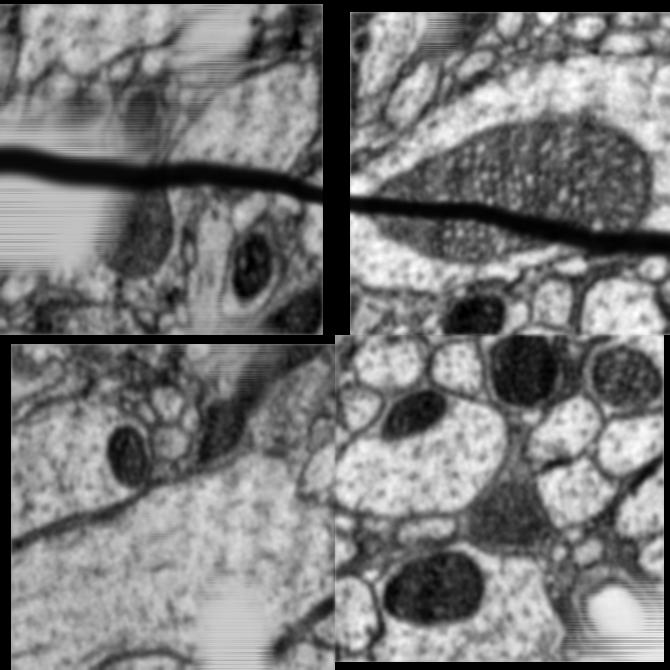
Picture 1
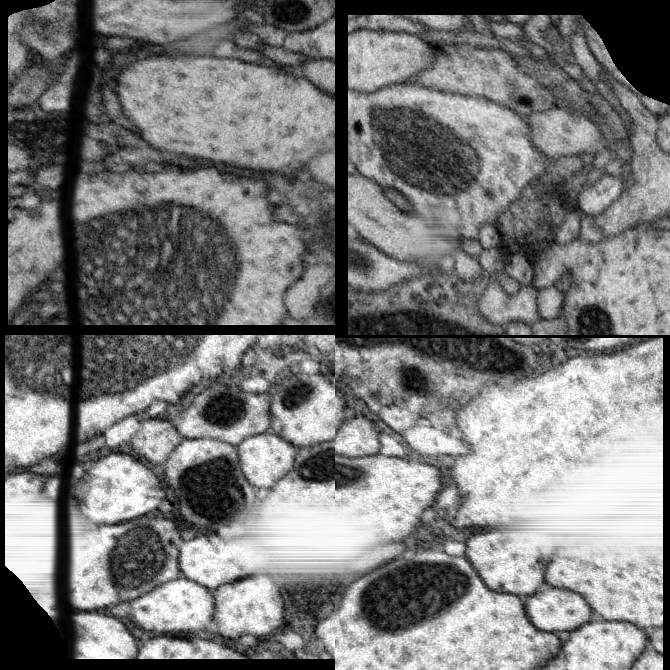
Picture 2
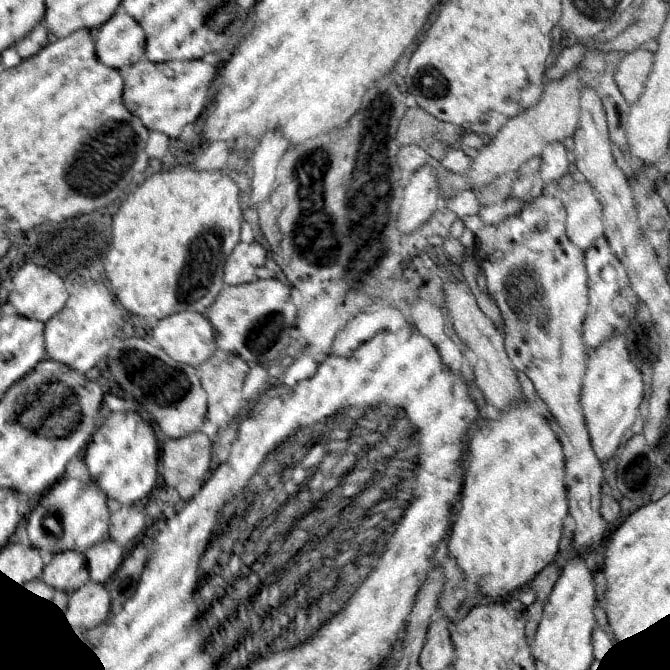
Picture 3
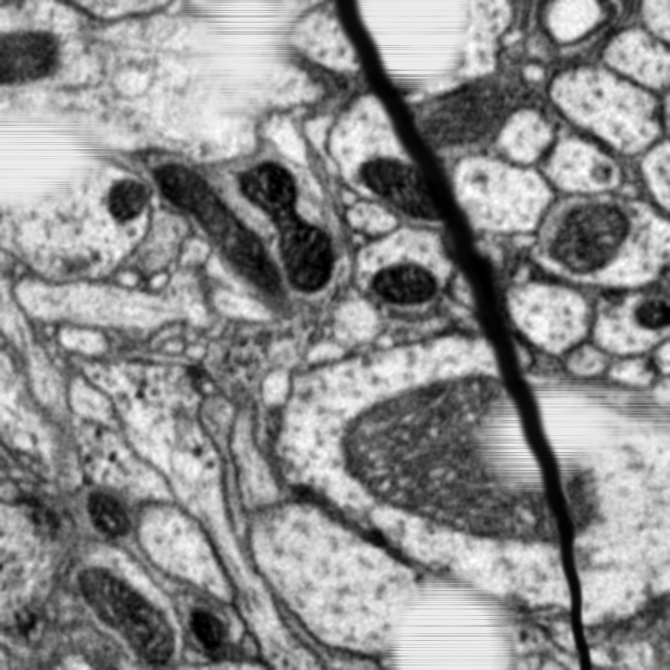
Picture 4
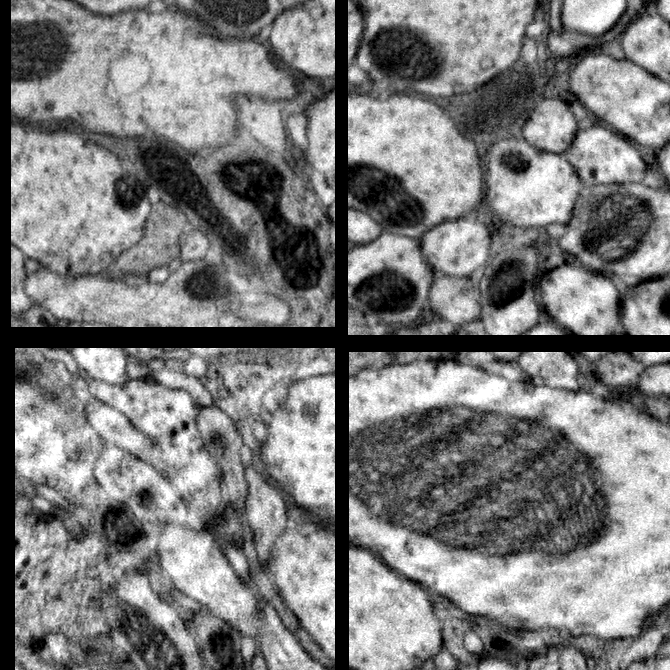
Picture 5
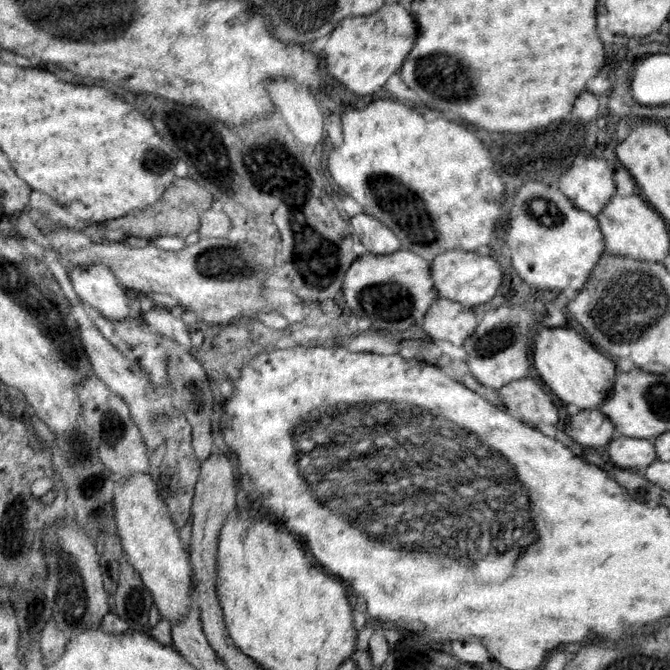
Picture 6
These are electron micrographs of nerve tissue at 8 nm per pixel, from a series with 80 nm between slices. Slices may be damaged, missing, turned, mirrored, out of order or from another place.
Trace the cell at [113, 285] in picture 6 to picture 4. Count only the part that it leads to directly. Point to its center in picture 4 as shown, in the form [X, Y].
[91, 344]

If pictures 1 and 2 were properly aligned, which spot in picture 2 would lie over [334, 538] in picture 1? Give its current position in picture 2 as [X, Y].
[457, 489]

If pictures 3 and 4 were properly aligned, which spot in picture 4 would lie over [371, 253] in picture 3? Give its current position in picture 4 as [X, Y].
[280, 306]

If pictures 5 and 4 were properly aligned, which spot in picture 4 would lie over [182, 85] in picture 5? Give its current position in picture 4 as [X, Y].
[190, 87]

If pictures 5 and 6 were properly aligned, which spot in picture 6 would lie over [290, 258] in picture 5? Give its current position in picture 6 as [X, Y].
[307, 261]

